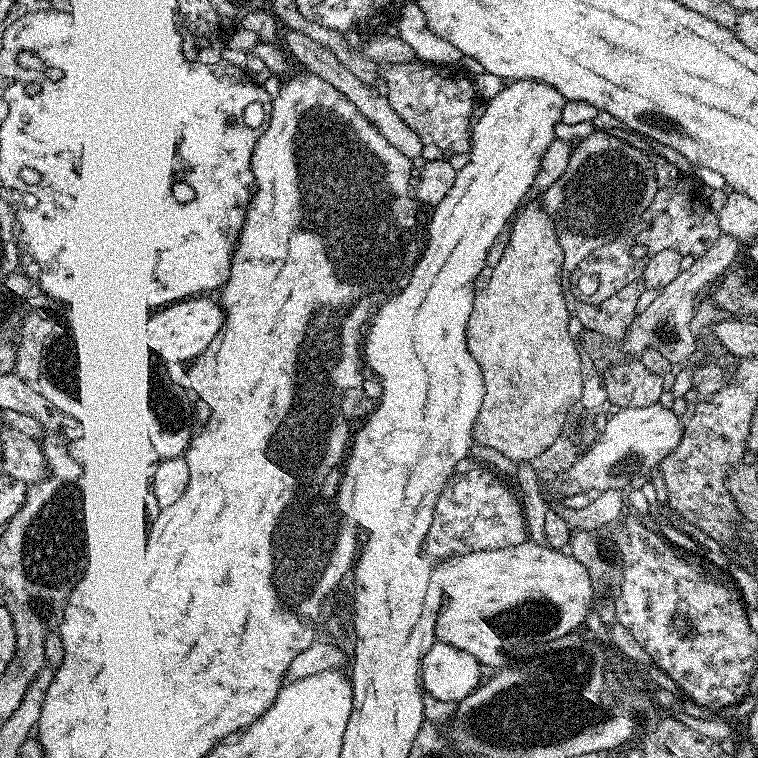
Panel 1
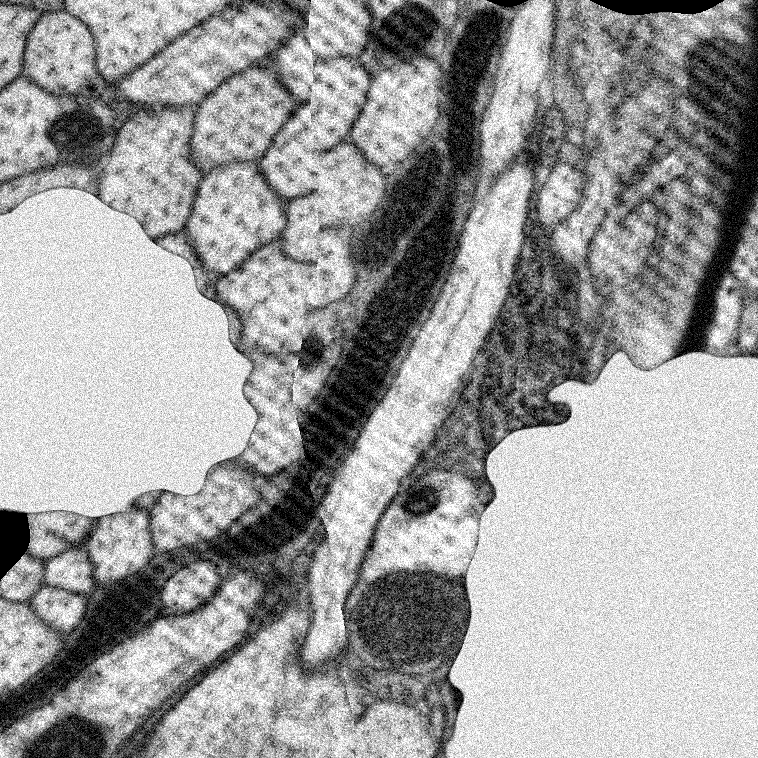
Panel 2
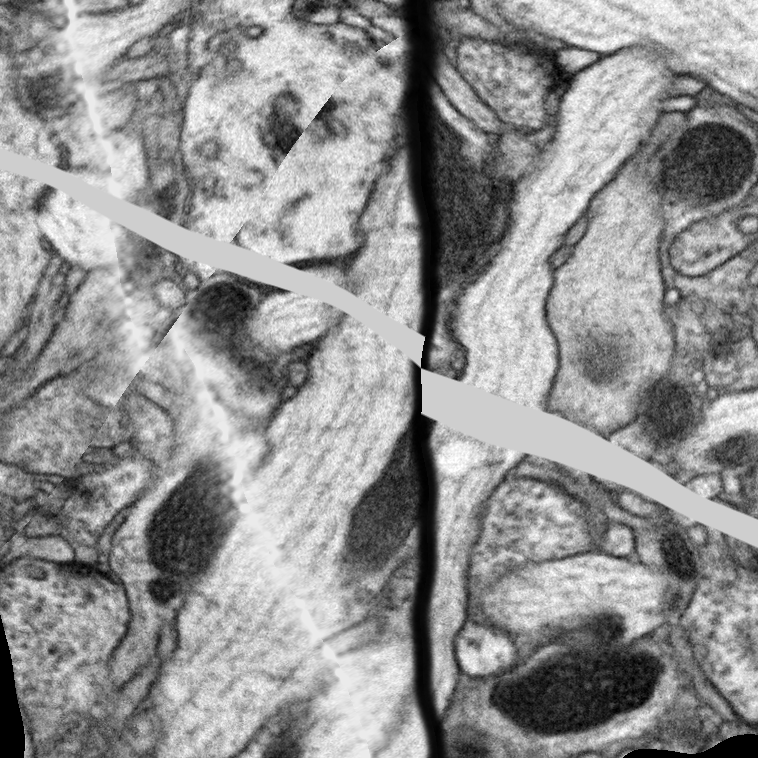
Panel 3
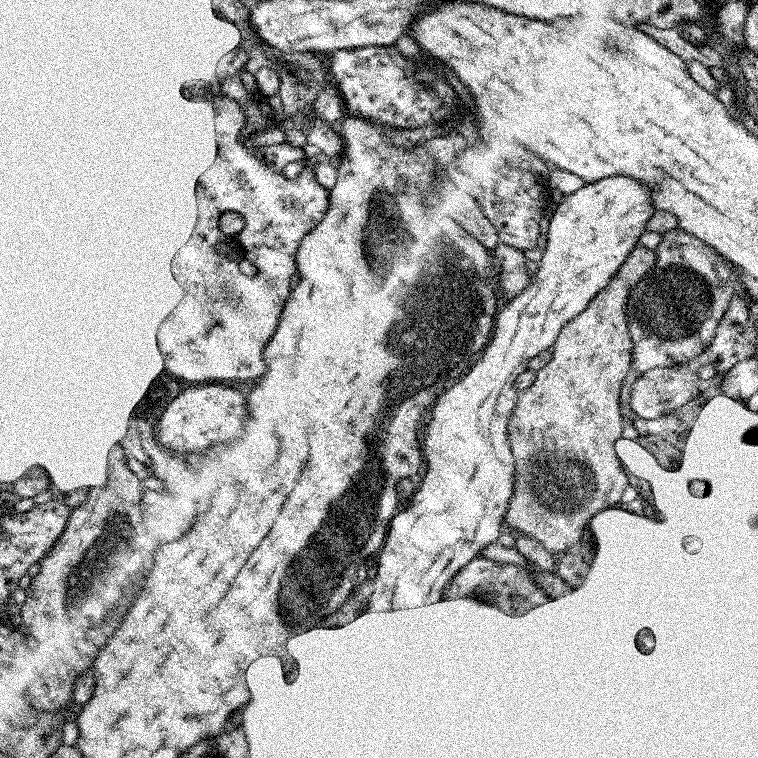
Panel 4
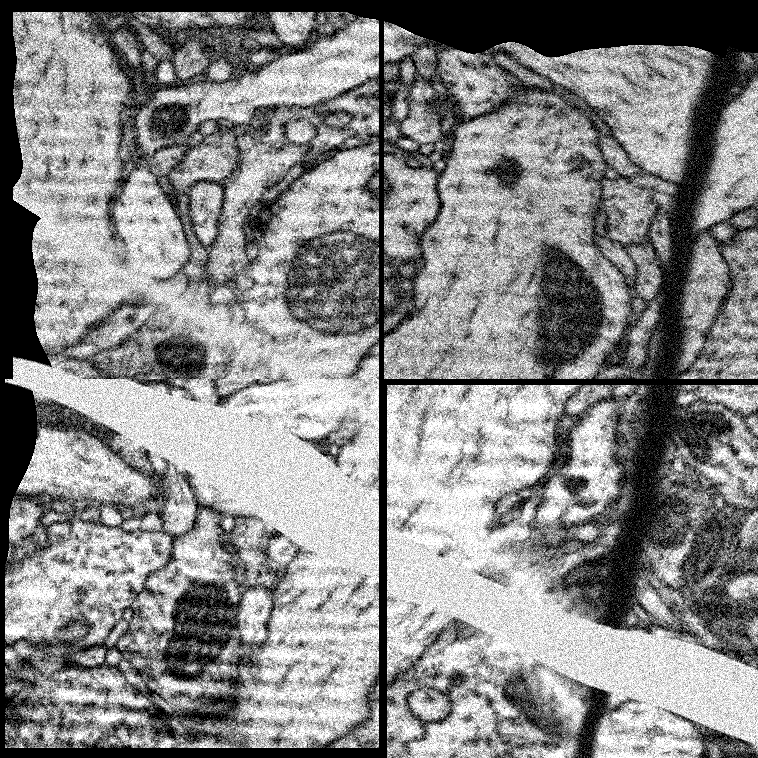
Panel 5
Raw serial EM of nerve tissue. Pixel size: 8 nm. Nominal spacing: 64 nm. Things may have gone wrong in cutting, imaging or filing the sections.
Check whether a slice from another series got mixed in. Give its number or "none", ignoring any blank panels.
2

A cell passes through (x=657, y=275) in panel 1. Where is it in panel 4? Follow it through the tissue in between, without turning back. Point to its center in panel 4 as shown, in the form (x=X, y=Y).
(x=744, y=381)

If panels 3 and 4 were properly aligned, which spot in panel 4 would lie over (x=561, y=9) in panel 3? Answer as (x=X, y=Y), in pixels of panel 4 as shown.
(x=556, y=131)

